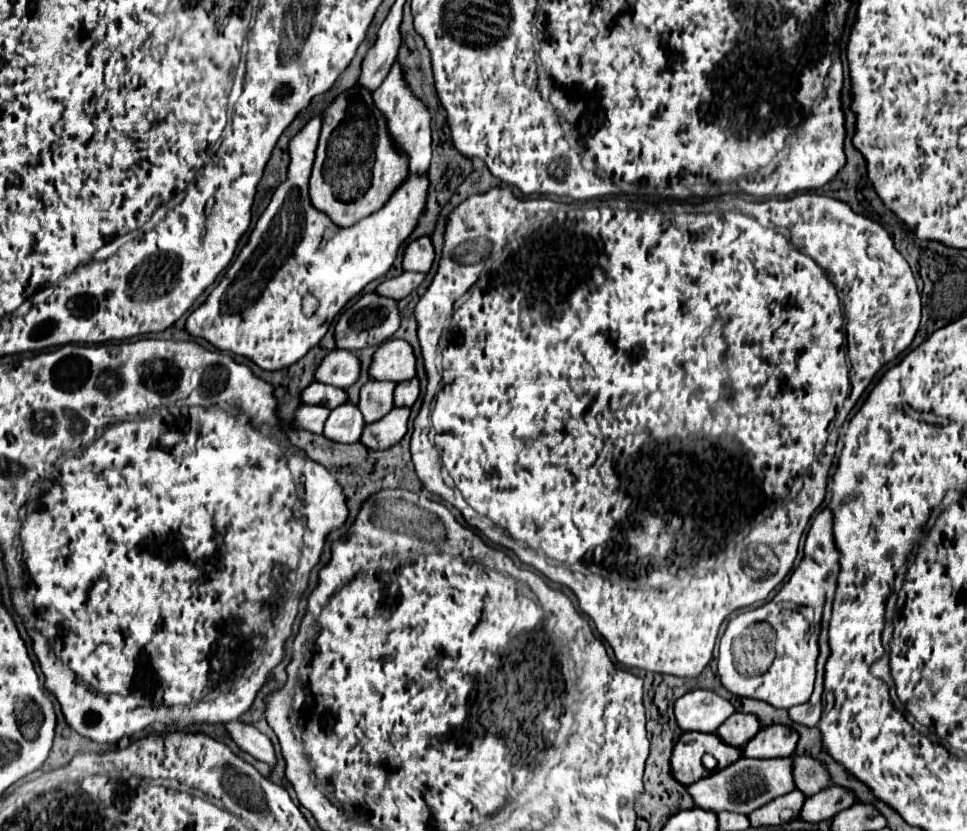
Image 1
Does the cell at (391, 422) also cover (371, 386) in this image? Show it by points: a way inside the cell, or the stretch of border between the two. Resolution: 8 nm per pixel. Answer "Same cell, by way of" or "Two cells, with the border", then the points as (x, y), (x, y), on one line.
Two cells, with the border (365, 424), (373, 423), (374, 421), (379, 421), (382, 417), (384, 417), (384, 415), (386, 415), (386, 413), (389, 413), (395, 406)

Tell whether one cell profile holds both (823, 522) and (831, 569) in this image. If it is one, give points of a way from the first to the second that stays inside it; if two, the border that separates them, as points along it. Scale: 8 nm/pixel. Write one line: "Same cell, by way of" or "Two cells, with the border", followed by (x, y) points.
Same cell, by way of (827, 546)

